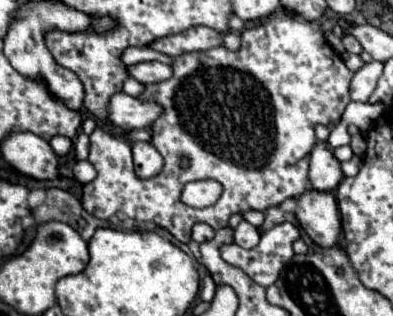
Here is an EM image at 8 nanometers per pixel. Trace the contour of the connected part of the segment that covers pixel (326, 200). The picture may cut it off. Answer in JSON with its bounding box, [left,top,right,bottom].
[295,191,341,249]

